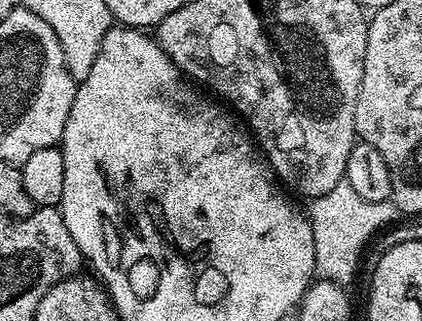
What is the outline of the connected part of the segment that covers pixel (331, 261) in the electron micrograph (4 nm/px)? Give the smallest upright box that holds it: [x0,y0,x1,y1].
[310,182,398,286]

